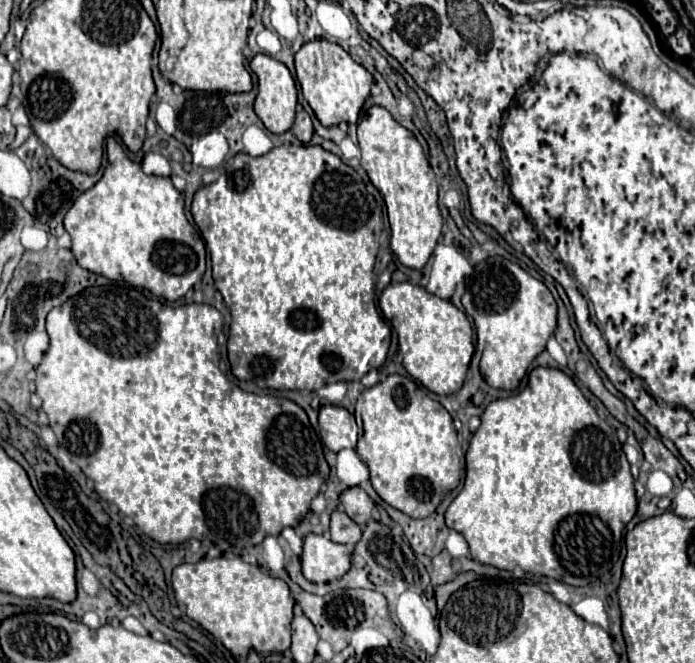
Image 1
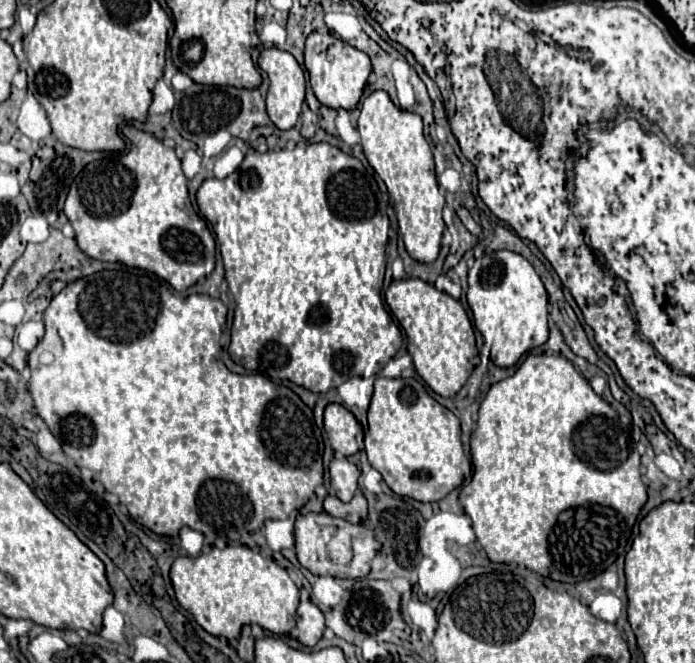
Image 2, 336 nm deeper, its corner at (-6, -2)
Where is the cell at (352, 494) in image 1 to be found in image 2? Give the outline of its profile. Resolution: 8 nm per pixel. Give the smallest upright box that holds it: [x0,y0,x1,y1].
[330,458,360,502]

